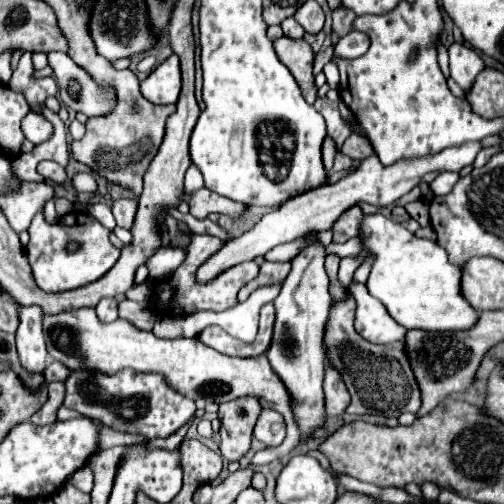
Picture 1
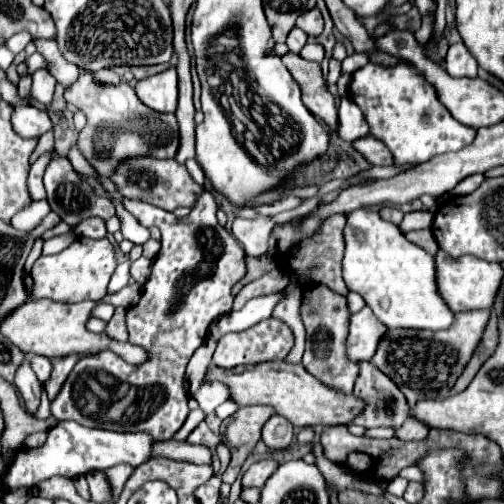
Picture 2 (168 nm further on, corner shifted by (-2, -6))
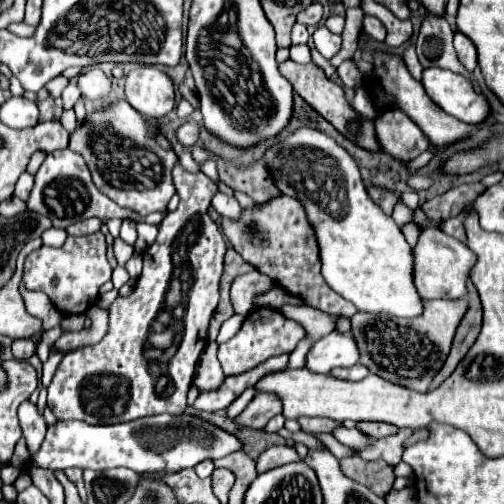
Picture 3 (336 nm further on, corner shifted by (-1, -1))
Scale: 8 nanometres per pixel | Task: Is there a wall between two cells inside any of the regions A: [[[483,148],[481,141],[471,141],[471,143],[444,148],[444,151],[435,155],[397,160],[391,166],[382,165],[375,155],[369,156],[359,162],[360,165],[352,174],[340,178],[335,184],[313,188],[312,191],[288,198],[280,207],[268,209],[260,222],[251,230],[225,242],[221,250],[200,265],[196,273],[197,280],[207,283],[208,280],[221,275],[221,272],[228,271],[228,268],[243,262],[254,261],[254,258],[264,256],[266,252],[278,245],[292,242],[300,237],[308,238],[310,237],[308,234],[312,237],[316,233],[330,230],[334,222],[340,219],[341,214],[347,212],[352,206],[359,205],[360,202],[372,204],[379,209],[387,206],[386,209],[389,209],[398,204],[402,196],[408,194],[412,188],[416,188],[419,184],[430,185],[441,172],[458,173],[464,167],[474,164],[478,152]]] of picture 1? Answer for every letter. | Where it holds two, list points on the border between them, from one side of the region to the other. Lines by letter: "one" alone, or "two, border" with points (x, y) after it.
A: one

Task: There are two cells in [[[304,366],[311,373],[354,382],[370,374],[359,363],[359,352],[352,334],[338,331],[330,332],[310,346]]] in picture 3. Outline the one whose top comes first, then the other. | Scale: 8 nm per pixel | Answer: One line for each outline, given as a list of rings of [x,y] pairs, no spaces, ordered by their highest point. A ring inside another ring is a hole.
[[[332,331],[310,346],[305,368],[311,373],[330,376],[335,368],[347,368],[359,363],[359,352],[352,334]]]
[[[358,363],[347,368],[335,368],[333,369],[331,376],[337,379],[355,382],[363,379],[368,374],[370,374],[370,371],[367,370],[364,365]]]

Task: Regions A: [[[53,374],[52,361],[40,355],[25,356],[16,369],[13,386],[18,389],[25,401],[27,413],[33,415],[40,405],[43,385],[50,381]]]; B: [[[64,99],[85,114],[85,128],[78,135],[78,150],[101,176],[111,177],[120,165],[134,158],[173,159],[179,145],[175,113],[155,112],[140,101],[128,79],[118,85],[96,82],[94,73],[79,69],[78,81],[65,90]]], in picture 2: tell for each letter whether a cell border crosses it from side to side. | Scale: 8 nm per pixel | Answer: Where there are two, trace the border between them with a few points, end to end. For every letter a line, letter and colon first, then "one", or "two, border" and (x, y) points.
A: two, border (29, 356), (28, 359), (33, 371), (43, 384)
B: one

